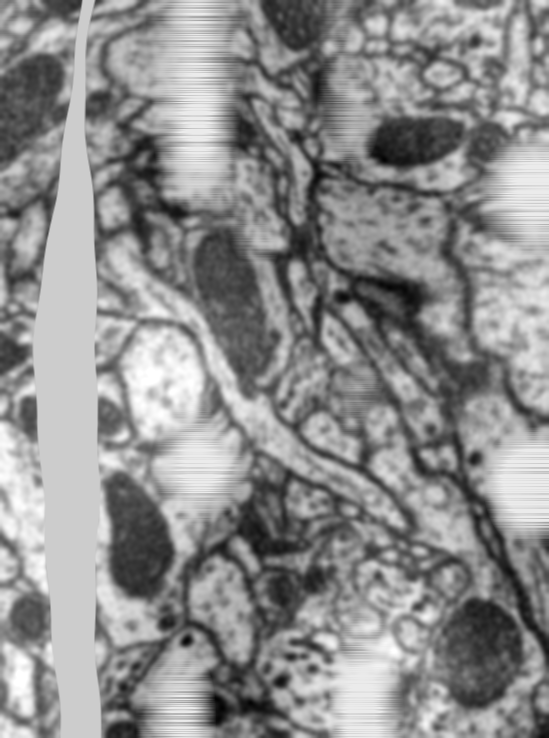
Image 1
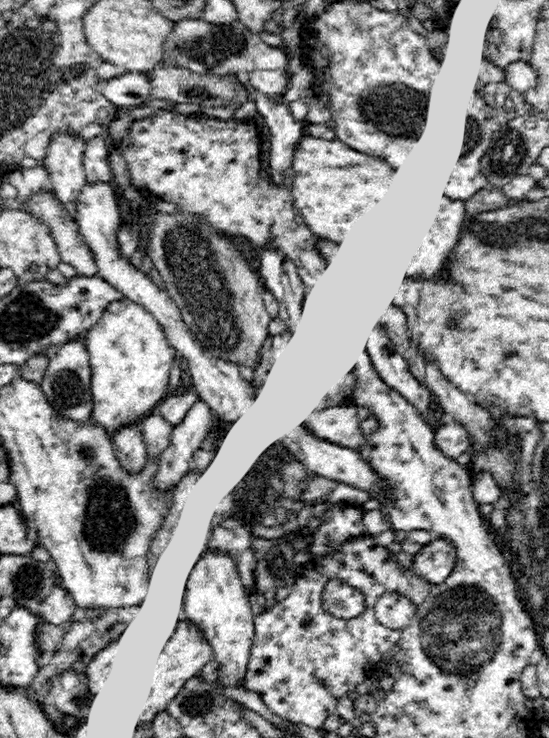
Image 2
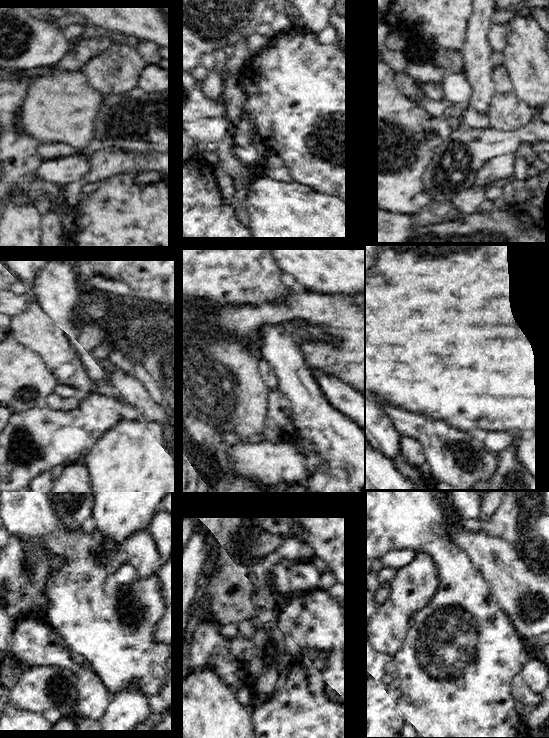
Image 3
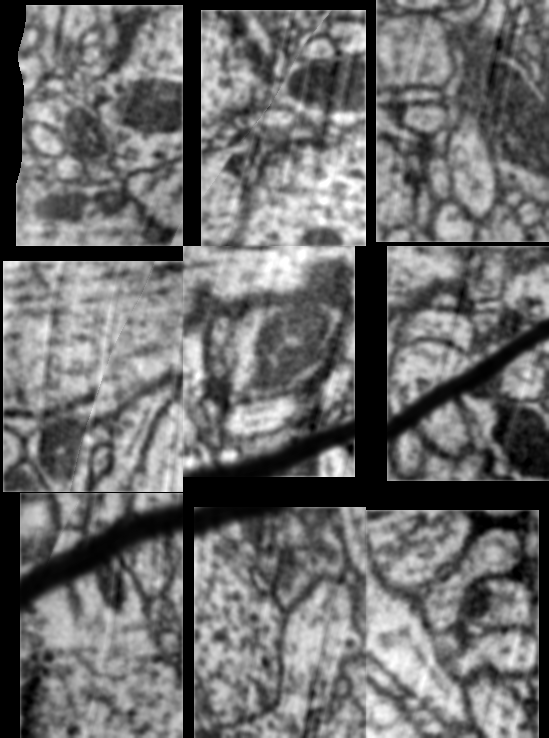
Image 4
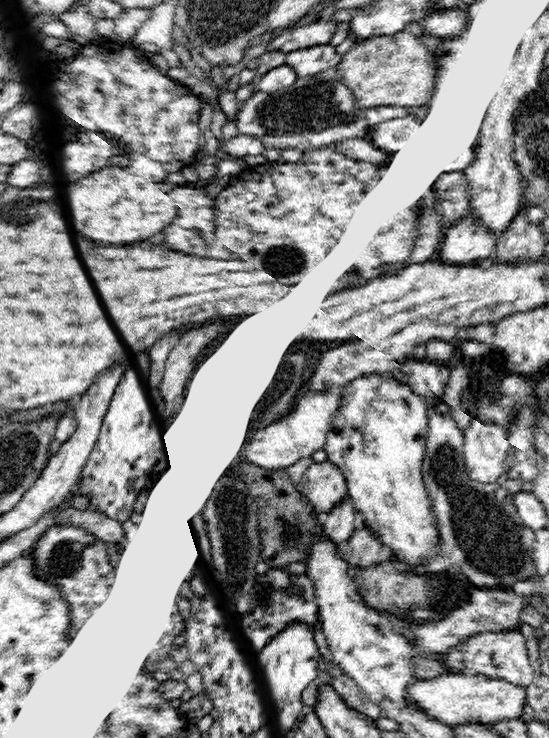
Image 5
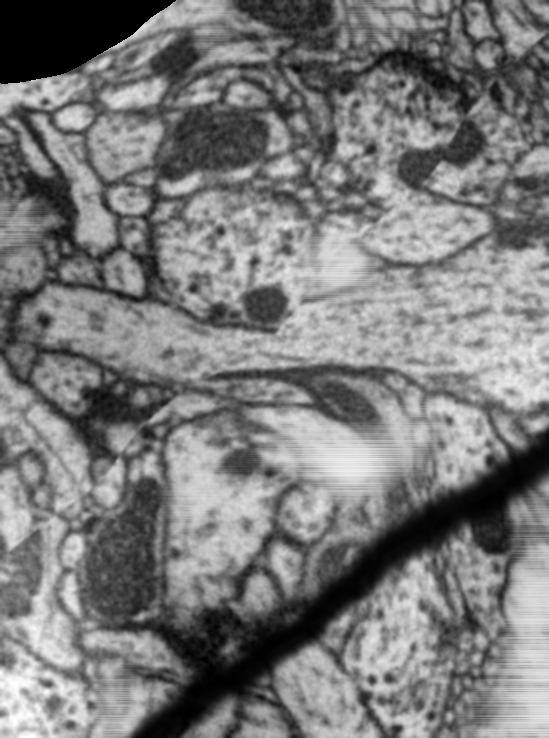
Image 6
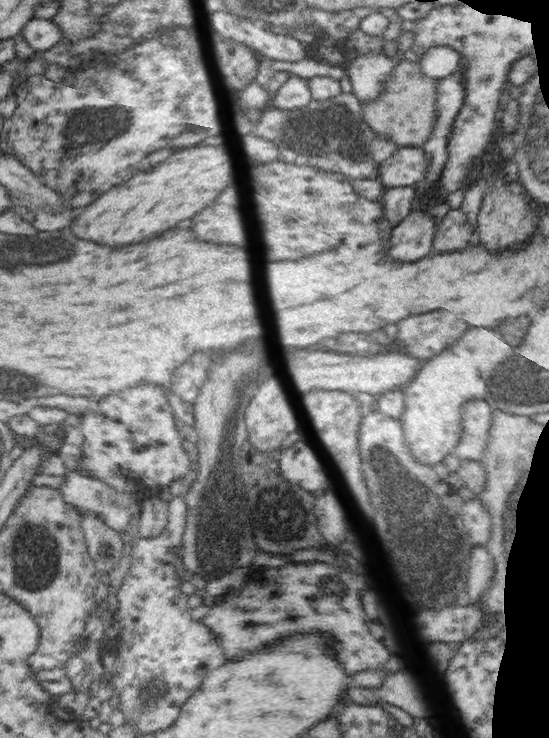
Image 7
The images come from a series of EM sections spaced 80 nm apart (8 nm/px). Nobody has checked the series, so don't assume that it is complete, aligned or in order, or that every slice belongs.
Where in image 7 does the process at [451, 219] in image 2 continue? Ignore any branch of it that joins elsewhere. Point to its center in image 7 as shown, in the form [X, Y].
[175, 190]

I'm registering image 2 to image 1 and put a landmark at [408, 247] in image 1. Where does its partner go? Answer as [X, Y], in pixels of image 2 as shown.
[432, 255]

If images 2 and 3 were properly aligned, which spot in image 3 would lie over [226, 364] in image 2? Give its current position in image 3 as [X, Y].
[214, 428]

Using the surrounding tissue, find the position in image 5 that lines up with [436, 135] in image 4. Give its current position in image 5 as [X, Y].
[456, 172]

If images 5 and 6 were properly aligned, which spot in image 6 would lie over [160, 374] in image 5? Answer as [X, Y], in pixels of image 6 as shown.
[402, 407]

